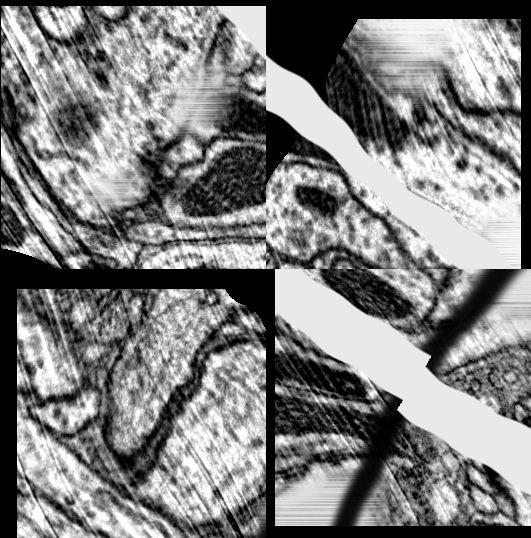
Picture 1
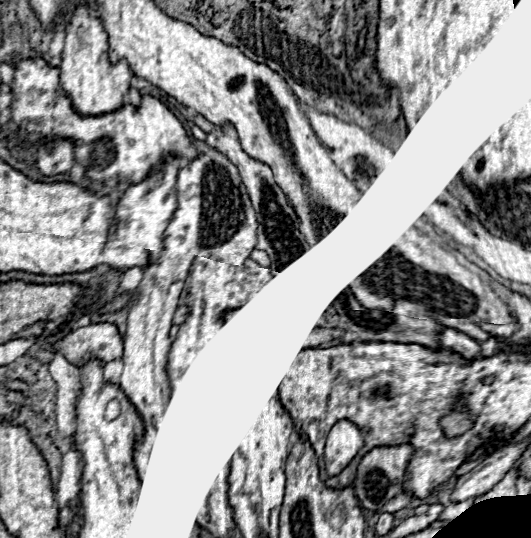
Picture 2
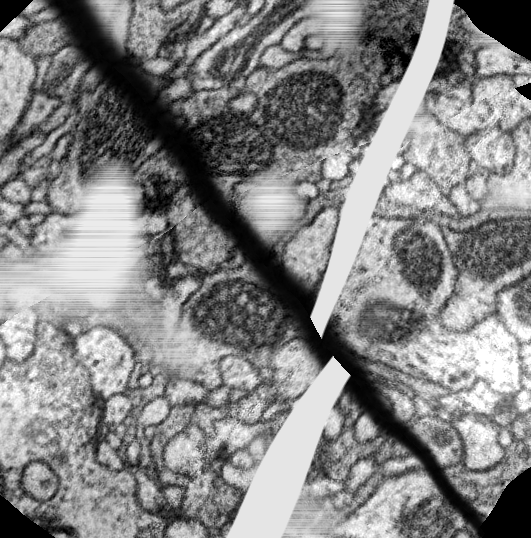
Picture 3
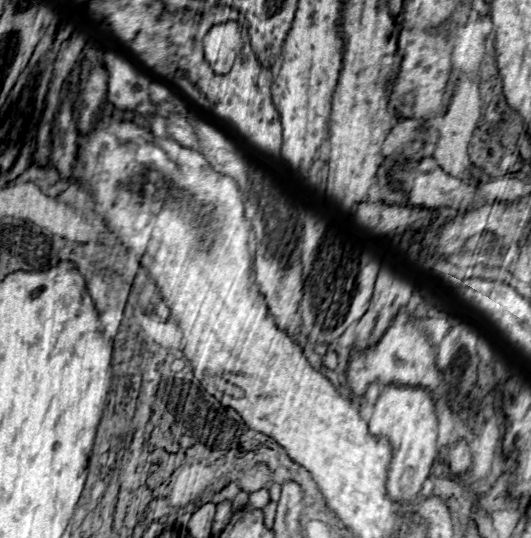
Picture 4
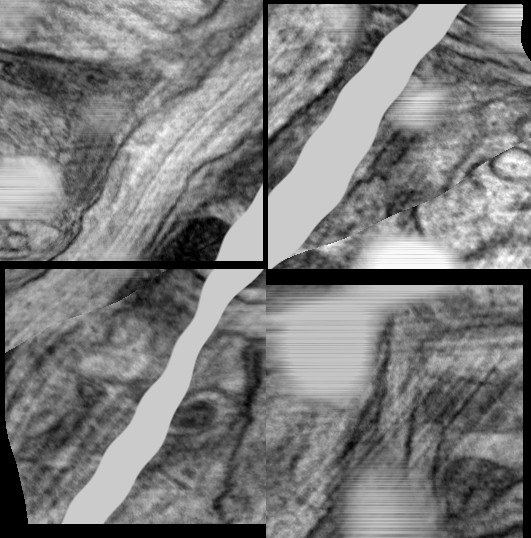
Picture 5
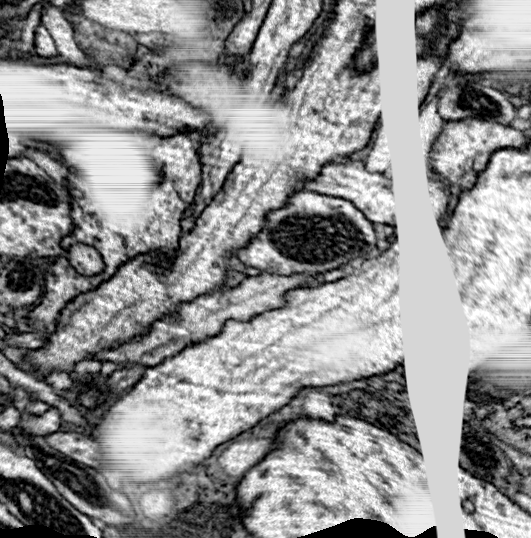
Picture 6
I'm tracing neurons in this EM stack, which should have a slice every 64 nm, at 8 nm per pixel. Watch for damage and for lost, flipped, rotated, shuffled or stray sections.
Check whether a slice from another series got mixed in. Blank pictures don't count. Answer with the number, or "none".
3

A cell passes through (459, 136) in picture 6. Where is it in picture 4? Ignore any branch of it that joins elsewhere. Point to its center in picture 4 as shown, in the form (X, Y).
(410, 422)

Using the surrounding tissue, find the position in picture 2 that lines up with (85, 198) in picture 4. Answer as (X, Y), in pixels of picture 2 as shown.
(506, 286)

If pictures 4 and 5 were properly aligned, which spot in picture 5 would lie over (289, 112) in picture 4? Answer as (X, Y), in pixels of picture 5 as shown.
(493, 256)

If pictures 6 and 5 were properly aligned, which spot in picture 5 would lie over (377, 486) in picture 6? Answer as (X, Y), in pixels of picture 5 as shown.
(98, 6)

